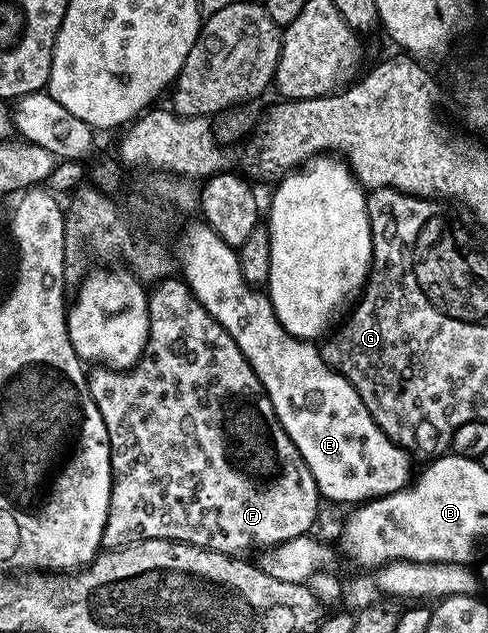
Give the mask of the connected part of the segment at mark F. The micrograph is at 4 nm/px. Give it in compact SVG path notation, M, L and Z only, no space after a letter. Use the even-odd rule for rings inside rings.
M159 285L152 286L147 296L147 344L134 367L124 373L119 369L99 365L92 370L95 372L90 372L87 381L87 392L93 397L105 421L111 446L111 504L103 530L103 547L124 547L142 539L176 539L178 543L192 543L198 547L207 547L210 551L239 557L247 553L243 551L249 550L250 547L270 549L279 543L296 539L298 535L308 534L319 515L321 496L301 453L297 453L297 445L293 445L285 429L281 429L281 421L277 421L277 413L273 413L273 405L263 391L257 373L253 373L245 353L237 349L234 337L225 333L223 326L205 310L201 301L197 301L195 294L186 285L180 286L179 295L171 287L165 288L164 291L161 288Z

